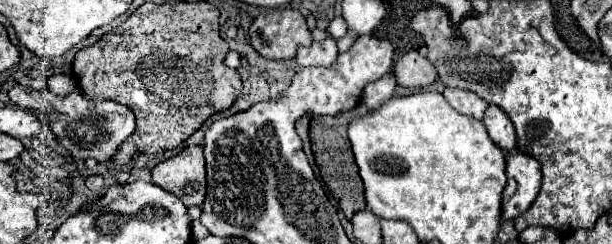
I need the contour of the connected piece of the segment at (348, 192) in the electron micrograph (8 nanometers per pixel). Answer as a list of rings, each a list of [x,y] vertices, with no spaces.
[[[359,105],[355,107],[355,111],[347,111],[347,113],[339,113],[335,117],[313,117],[311,119],[311,147],[313,147],[313,155],[315,155],[315,163],[319,165],[321,171],[321,179],[325,181],[327,189],[331,191],[331,195],[335,197],[335,201],[339,203],[339,207],[343,209],[345,217],[351,219],[357,211],[363,211],[367,207],[365,201],[365,189],[363,189],[363,181],[359,177],[357,165],[353,161],[353,151],[347,139],[347,127],[353,119],[367,115],[367,107]]]

